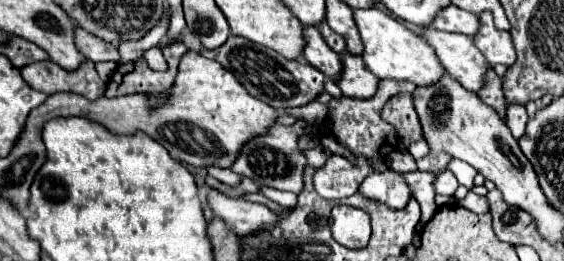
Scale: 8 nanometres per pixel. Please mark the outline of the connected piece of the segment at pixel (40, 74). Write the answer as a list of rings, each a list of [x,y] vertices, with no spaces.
[[[35,62],[21,70],[23,80],[47,96],[57,92],[69,92],[85,96],[87,100],[97,100],[105,94],[105,82],[99,78],[95,64],[87,62],[75,72],[59,68],[55,62]]]

